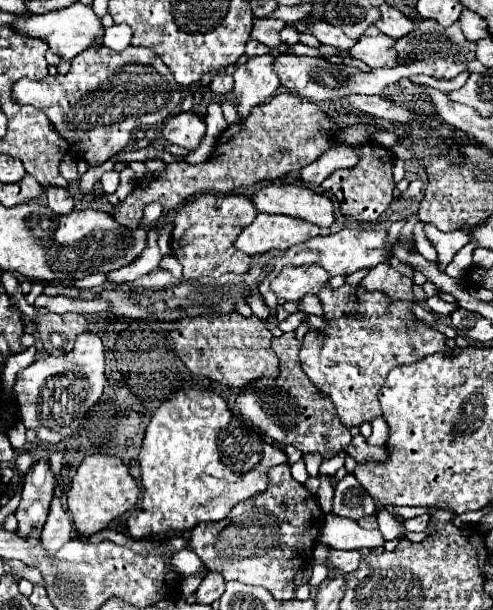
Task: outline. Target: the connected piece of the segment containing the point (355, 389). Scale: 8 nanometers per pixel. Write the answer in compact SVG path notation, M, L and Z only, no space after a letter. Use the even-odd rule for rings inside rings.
M284 267L280 279L272 281L276 297L286 301L302 299L306 293L320 297L324 305L324 317L334 321L332 327L324 327L324 337L308 333L302 341L300 361L310 381L332 399L344 425L354 427L362 421L372 421L382 415L378 403L378 391L384 385L390 369L410 365L432 353L452 353L444 345L444 335L418 321L410 309L410 301L392 301L380 291L364 291L362 287L342 285L328 289L328 275L322 267Z

